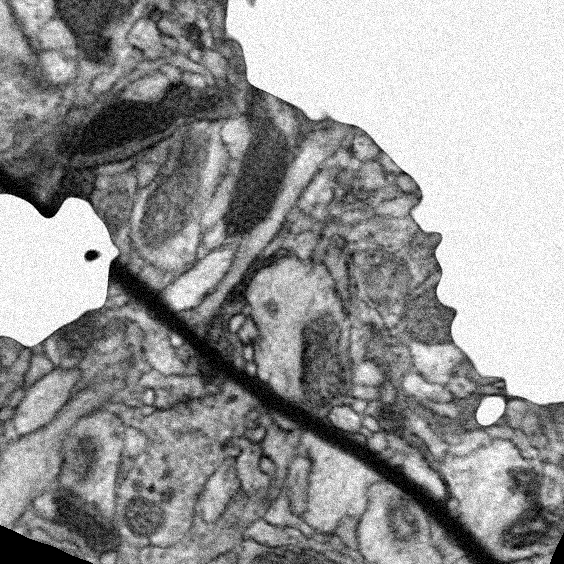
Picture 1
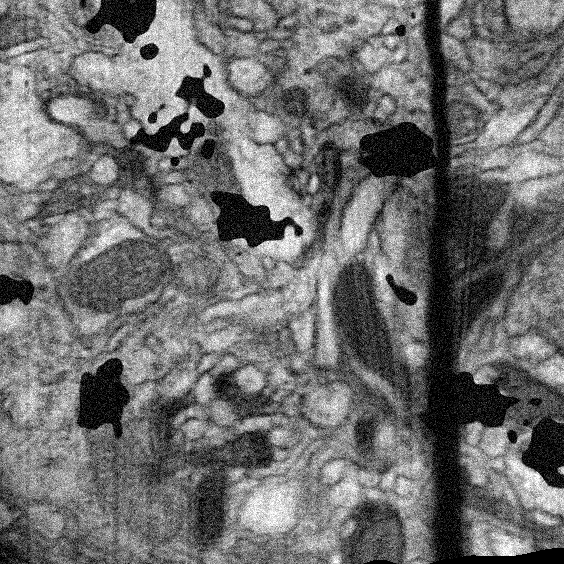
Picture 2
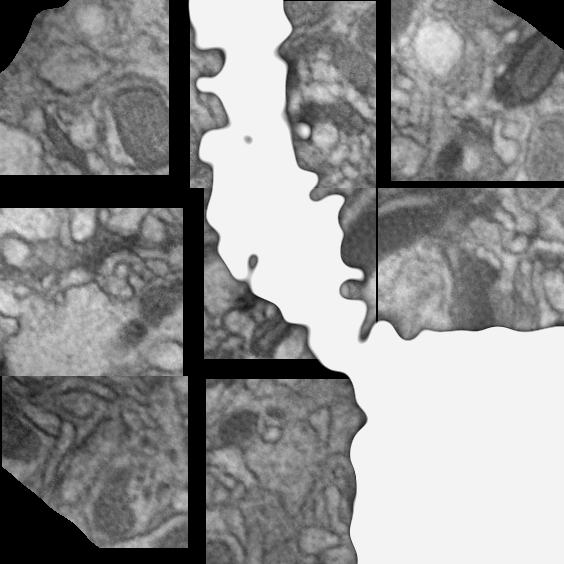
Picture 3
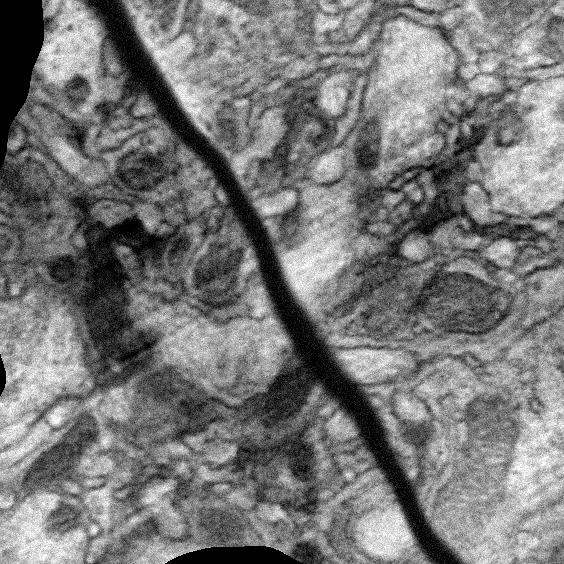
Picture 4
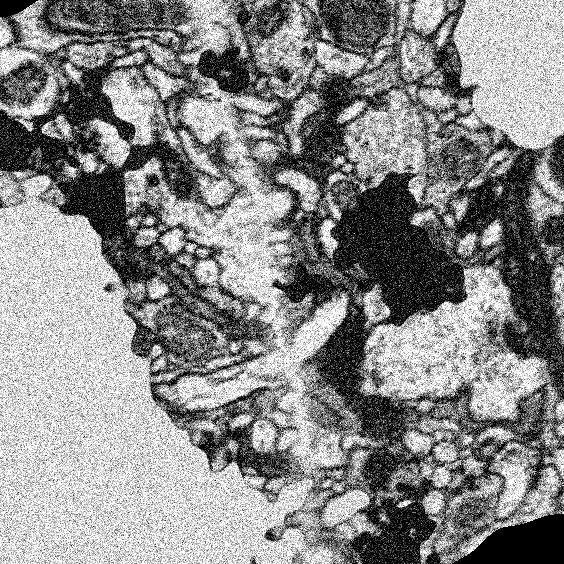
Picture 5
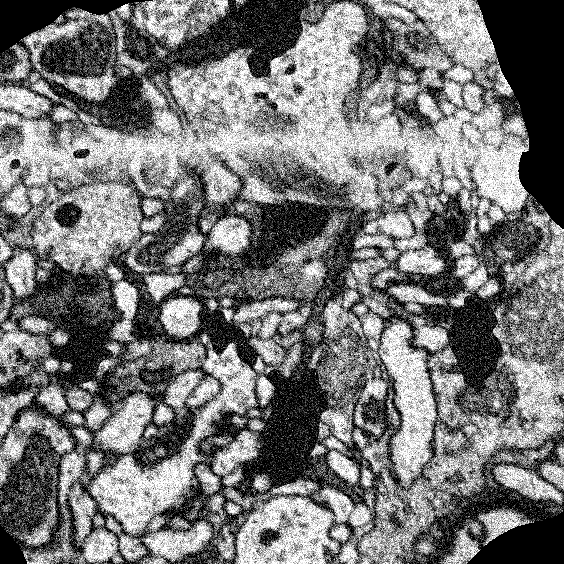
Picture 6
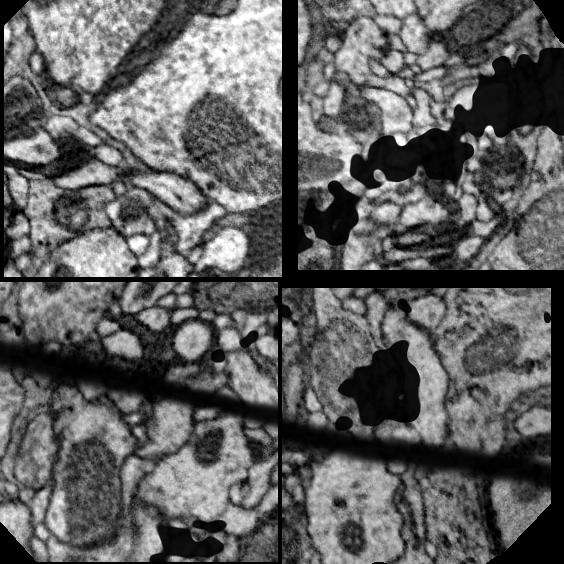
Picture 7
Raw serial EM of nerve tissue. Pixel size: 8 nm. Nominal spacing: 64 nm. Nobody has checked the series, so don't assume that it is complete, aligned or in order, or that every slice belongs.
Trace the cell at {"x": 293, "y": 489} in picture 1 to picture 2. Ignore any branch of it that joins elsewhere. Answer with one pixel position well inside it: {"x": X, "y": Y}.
{"x": 208, "y": 35}

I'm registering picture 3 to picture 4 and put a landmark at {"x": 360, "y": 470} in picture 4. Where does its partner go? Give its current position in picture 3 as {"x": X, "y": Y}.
{"x": 416, "y": 117}

